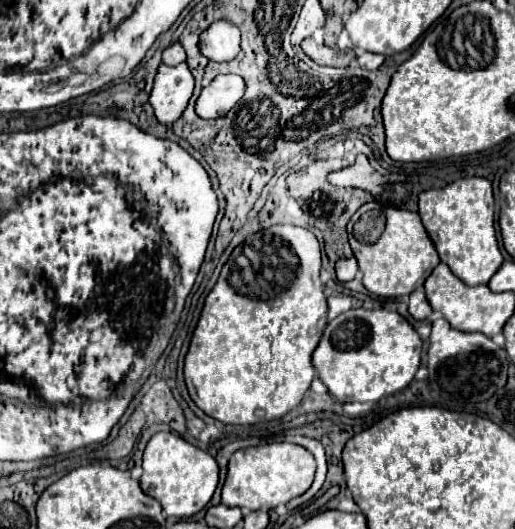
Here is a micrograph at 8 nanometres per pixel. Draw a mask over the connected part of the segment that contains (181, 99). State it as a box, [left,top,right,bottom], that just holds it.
[149,62,193,126]

